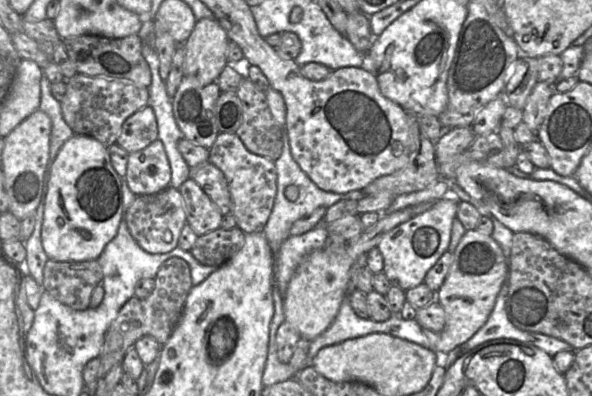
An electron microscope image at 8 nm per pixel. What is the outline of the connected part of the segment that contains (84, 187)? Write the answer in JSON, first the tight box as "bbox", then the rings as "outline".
{"bbox":[41,134,123,261],"outline":[[[74,134],[63,144],[51,166],[41,227],[41,243],[48,259],[54,261],[98,259],[118,231],[123,211],[121,183],[121,177],[111,164],[108,148],[101,142],[89,136]]]}

